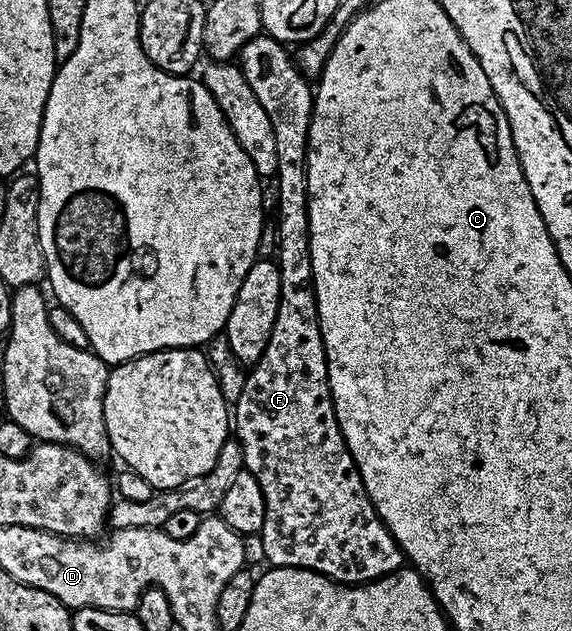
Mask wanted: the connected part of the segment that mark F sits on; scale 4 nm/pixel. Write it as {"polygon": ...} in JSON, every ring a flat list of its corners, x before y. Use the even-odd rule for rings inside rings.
{"polygon":[[257,36,250,39,240,50,238,65,240,71,246,76,254,96,258,96,258,104,266,108,266,116,270,116,270,125,274,128,274,141,278,151,278,168,274,175,276,182,276,210,280,213,280,219,276,222,276,255,274,261,280,269,280,299,278,300,278,316,274,320,274,328,270,332,270,340,266,344,266,352,251,367,246,388,242,388,242,396,234,403,234,438,240,443,242,456,244,457,244,469,249,470,258,480,258,488,262,488,262,496,266,500,266,516,258,535,260,546,268,557,267,565,275,568,277,566,297,566,303,570,313,570,333,578,335,582,345,584,359,584,362,582,373,582,384,578,387,574,394,574,405,565,406,559,400,550,400,546,394,540,394,536,386,528,386,524,378,516,366,488,362,484,362,476,350,456,350,448,342,436,342,428,338,424,338,416,334,412,332,393,328,383,328,357,324,351,324,341,320,331,318,320,318,304,316,303,316,289,312,279,312,261,310,260,310,232,308,231,308,137,310,136,310,120,312,119,312,100,314,97,313,87,309,79,302,73,299,65,294,64,294,58,288,55,289,47,283,42,274,40,267,36]]}

